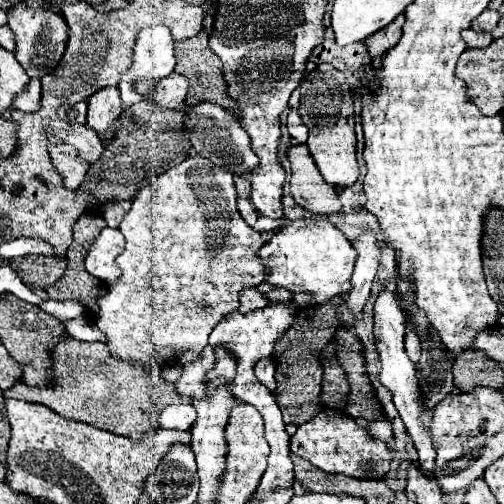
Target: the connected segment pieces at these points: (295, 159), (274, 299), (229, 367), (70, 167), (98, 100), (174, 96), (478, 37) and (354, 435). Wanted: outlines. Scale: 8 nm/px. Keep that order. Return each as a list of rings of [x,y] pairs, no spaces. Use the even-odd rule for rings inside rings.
[[[291,146],[287,150],[287,158],[291,162],[289,192],[295,202],[311,214],[339,212],[341,202],[337,198],[337,190],[321,178],[319,170],[315,168],[315,162],[311,160],[311,154],[307,152],[307,146]]]
[[[275,288],[271,292],[263,294],[269,300],[269,306],[277,306],[277,304],[291,304],[291,292],[283,290],[283,288]]]
[[[217,350],[215,356],[217,356],[217,364],[215,364],[215,368],[207,374],[207,380],[215,378],[215,376],[223,376],[223,378],[231,380],[231,378],[235,376],[235,360],[233,360],[233,356],[227,354],[225,350]]]
[[[71,144],[49,146],[49,156],[53,162],[53,170],[61,176],[63,184],[67,184],[69,190],[77,190],[85,180],[89,164],[79,160],[77,150]]]
[[[117,86],[103,88],[87,100],[89,112],[87,112],[87,126],[93,128],[99,136],[113,124],[113,120],[121,114],[121,96]]]
[[[173,71],[155,86],[149,100],[159,104],[161,108],[179,108],[185,102],[188,90],[189,80],[182,74]]]
[[[471,28],[469,30],[463,30],[461,38],[467,42],[469,48],[485,48],[491,44],[493,36],[491,34],[483,34],[483,32],[473,32]]]
[[[321,410],[321,414],[317,414],[311,422],[301,424],[291,436],[291,452],[309,460],[313,466],[325,472],[345,474],[353,478],[381,480],[389,472],[391,462],[389,448],[383,442],[369,438],[367,430],[357,426],[357,422],[351,416],[341,416],[335,410]]]

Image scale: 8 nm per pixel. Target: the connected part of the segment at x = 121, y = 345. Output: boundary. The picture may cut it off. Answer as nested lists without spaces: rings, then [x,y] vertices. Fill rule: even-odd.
[[[193,154],[193,156],[187,156],[181,164],[169,168],[167,172],[159,174],[151,186],[139,190],[139,194],[135,196],[133,200],[133,208],[125,214],[119,230],[123,232],[127,244],[125,244],[125,250],[117,256],[117,266],[121,268],[121,276],[115,284],[109,286],[109,290],[97,298],[97,306],[99,306],[99,312],[95,316],[95,324],[99,326],[99,330],[105,334],[107,338],[107,348],[109,348],[109,354],[123,360],[123,362],[129,362],[131,366],[141,366],[141,368],[147,368],[153,364],[153,356],[161,356],[163,358],[163,364],[171,366],[171,364],[179,364],[179,358],[185,354],[185,352],[201,352],[205,346],[207,346],[207,338],[211,334],[211,330],[217,326],[217,322],[229,314],[229,312],[235,312],[239,308],[239,294],[247,288],[253,288],[257,284],[263,282],[265,278],[265,272],[263,272],[263,266],[257,262],[257,250],[261,248],[263,244],[263,238],[259,236],[257,230],[253,230],[251,226],[245,224],[245,220],[239,216],[239,210],[237,210],[237,190],[235,190],[235,184],[233,184],[233,178],[229,174],[229,170],[225,168],[219,168],[215,166],[209,158],[201,156],[201,154]]]

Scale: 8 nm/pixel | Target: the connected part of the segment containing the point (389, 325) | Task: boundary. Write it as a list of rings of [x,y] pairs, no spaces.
[[[383,288],[375,300],[373,306],[373,334],[375,334],[375,346],[377,346],[377,354],[381,360],[381,384],[393,394],[393,404],[399,410],[399,416],[407,428],[407,432],[413,438],[413,444],[417,448],[419,454],[419,462],[423,472],[429,476],[435,470],[435,448],[431,444],[431,432],[429,432],[429,424],[431,424],[431,410],[425,410],[419,402],[421,402],[421,394],[419,394],[419,382],[417,382],[417,366],[407,358],[405,348],[403,348],[403,336],[405,336],[405,316],[403,310],[397,302],[395,292],[391,292],[389,288]]]

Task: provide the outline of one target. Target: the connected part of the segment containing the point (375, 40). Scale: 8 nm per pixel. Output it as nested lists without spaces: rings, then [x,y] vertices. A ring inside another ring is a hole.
[[[401,14],[399,18],[395,18],[395,22],[387,24],[383,30],[377,30],[375,34],[371,34],[371,36],[365,38],[367,50],[373,56],[373,66],[375,68],[379,66],[379,58],[383,56],[383,52],[389,50],[391,46],[395,46],[397,40],[401,38],[401,26],[403,26],[403,22],[405,22],[405,16]]]

